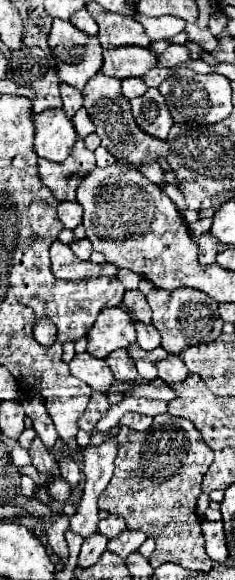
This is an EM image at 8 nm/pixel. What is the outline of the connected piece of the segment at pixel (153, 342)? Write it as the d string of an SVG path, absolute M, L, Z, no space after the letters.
M136 322L136 332L138 332L138 344L142 350L154 350L160 346L160 332L156 332L152 324Z

